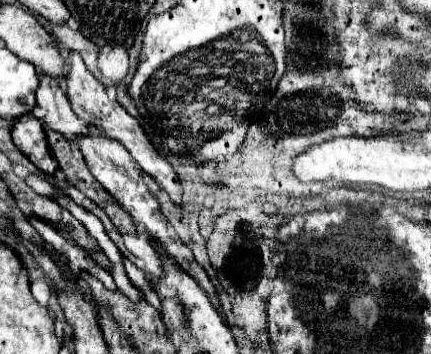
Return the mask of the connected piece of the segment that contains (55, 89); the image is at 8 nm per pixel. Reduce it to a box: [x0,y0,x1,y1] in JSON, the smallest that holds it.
[36,72,88,144]

